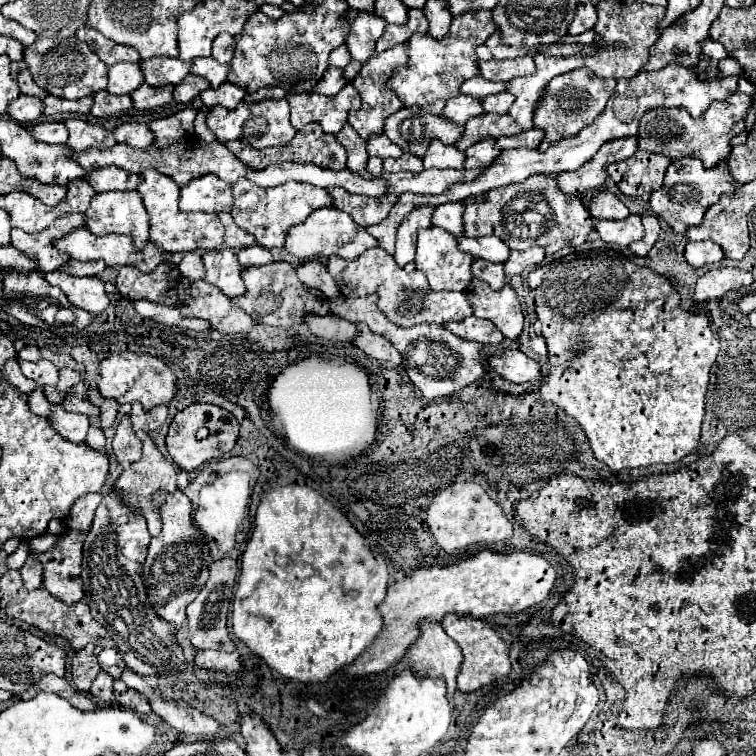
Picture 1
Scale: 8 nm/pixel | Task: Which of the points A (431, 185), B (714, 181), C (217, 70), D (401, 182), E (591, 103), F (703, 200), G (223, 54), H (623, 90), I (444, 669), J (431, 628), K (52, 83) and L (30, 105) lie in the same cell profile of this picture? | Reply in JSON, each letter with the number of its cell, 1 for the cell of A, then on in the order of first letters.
{"A":1,"B":2,"C":3,"D":1,"E":4,"F":2,"G":5,"H":6,"I":7,"J":7,"K":8,"L":9}

